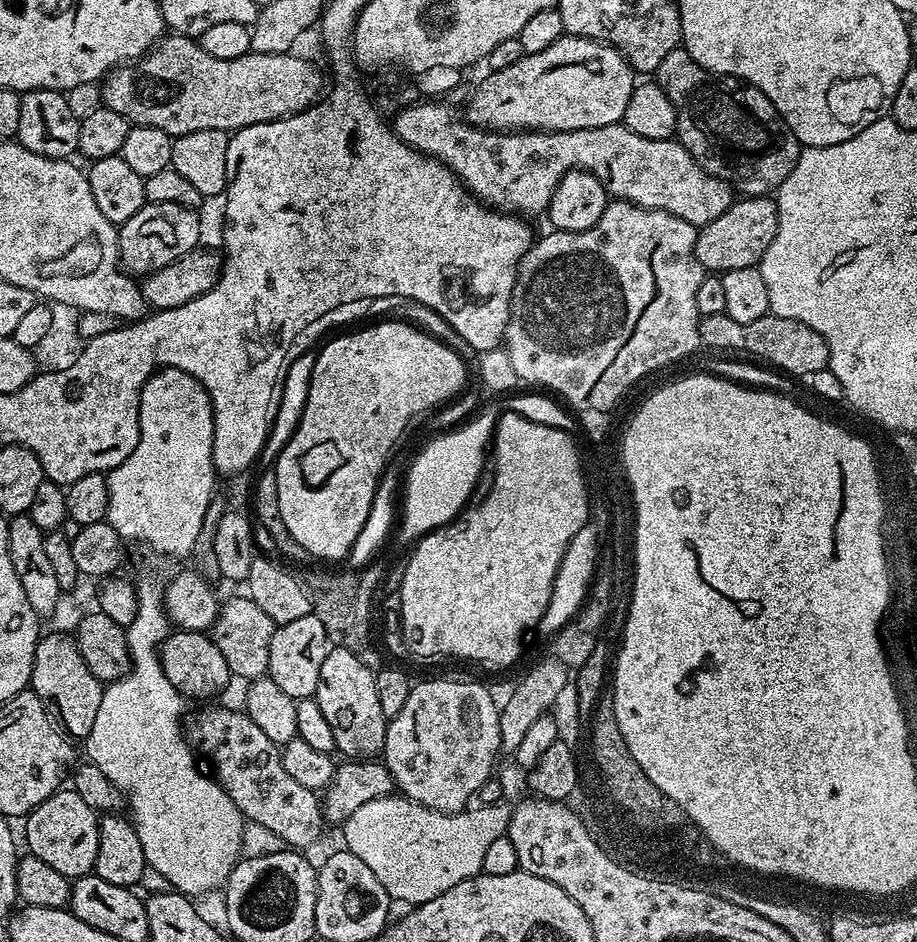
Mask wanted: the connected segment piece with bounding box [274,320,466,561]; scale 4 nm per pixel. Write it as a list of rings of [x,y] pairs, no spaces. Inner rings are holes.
[[[388,320],[387,322],[376,322],[371,326],[360,326],[357,332],[348,332],[345,336],[336,336],[324,349],[316,352],[313,377],[310,378],[309,397],[306,398],[305,409],[302,410],[301,420],[293,432],[293,436],[285,444],[274,463],[276,473],[276,485],[278,486],[278,506],[282,514],[282,522],[286,522],[286,530],[290,530],[300,545],[307,550],[309,557],[320,560],[341,560],[352,551],[354,542],[370,514],[370,506],[374,502],[376,488],[380,484],[380,478],[385,471],[384,463],[396,444],[396,439],[404,432],[404,427],[415,418],[419,412],[428,412],[431,408],[439,406],[443,400],[448,400],[464,384],[465,361],[458,358],[440,340],[435,340],[428,333],[420,331],[419,328],[399,320]]]

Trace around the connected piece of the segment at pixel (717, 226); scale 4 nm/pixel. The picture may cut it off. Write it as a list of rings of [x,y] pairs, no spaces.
[[[768,196],[737,199],[726,210],[726,214],[718,214],[714,222],[699,225],[696,233],[696,257],[702,267],[712,274],[757,267],[766,254],[766,246],[774,242],[777,228],[778,210],[775,199]]]

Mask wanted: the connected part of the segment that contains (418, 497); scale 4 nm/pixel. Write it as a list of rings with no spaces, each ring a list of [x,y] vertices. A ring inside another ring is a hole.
[[[488,404],[469,424],[432,440],[416,456],[408,472],[408,489],[402,492],[402,516],[404,532],[411,538],[425,536],[436,528],[442,528],[456,519],[473,499],[472,491],[480,480],[484,468],[484,451],[489,451],[490,441],[496,431],[501,409]]]

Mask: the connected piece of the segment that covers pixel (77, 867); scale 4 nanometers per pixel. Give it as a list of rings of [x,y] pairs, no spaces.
[[[61,787],[59,792],[46,798],[46,802],[28,813],[23,824],[24,840],[28,843],[27,851],[42,858],[42,862],[58,870],[58,874],[75,878],[87,876],[95,869],[100,825],[98,813],[96,809],[86,806],[86,802],[82,802],[82,794],[78,794],[71,787]]]

